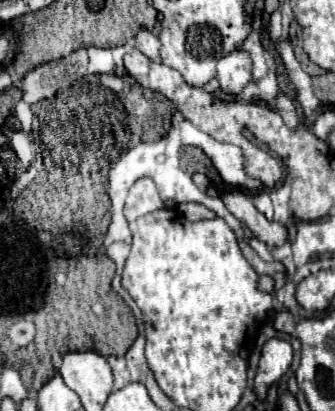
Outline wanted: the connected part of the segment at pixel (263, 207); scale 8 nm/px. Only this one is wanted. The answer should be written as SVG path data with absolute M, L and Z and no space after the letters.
M262 191L262 193L252 195L252 201L254 201L254 205L256 205L256 209L260 213L264 213L268 219L272 219L272 201L268 197L268 191Z

